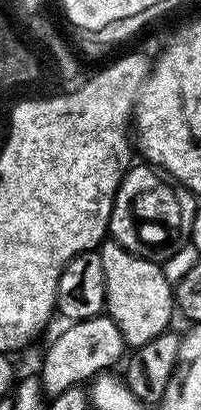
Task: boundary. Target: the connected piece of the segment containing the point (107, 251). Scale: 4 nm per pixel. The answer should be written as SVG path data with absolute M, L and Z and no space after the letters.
M110 239L104 240L97 252L101 255L101 268L105 270L105 313L117 323L124 346L138 347L168 332L170 325L167 324L176 308L173 281L163 274L164 266L158 261L133 255Z

